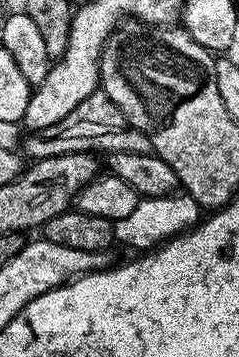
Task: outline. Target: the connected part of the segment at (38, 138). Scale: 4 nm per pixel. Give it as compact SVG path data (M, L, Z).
M100 91L83 99L83 103L79 103L79 107L71 111L71 115L63 115L59 123L51 123L51 127L32 130L28 136L24 152L26 154L29 152L30 158L33 159L68 153L87 153L98 151L97 149L105 149L106 154L150 152L147 135L143 135L143 131L127 123L123 111L119 111L119 107L115 107L115 103L111 103L111 99L107 99L107 95Z

